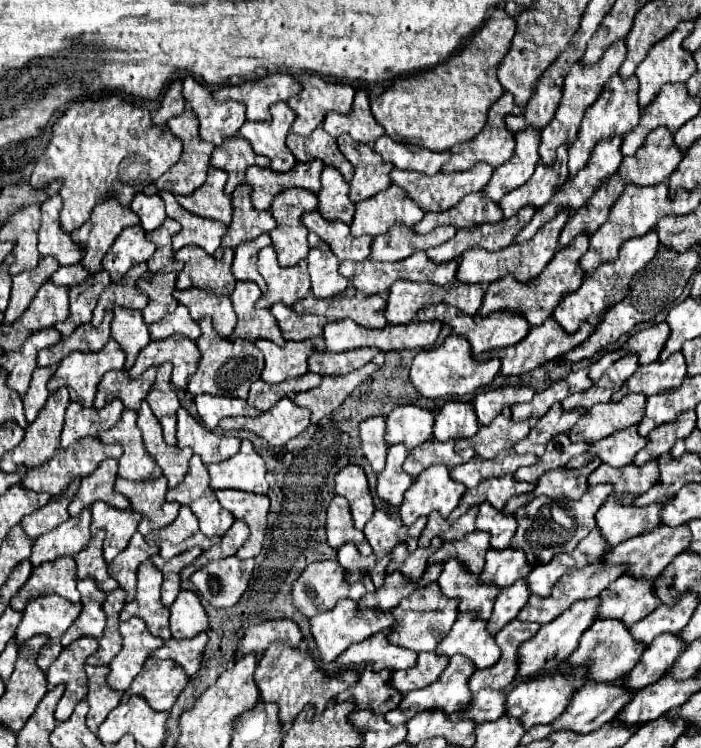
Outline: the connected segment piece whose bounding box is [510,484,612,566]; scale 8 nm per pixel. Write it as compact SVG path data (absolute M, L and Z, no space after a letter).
M596 484L592 486L580 500L568 498L550 498L550 496L536 496L526 506L518 508L518 532L512 538L512 548L522 550L532 566L546 564L552 556L560 552L572 552L576 544L588 536L588 532L596 526L596 512L600 504L612 494L612 484Z

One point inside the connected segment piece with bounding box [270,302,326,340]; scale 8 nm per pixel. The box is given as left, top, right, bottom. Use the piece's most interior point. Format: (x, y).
(294, 326)

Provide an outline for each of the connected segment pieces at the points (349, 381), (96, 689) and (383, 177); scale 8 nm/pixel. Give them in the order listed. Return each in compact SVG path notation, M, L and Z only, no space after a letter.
M368 362L364 368L354 370L346 376L326 376L318 388L298 392L294 396L294 402L312 410L312 422L318 422L322 416L334 412L348 396L350 392L360 386L366 378L376 372L378 366L374 362Z
M86 666L86 674L88 674L88 688L90 688L86 696L86 702L90 704L86 724L90 730L96 732L98 726L106 720L106 716L120 704L124 692L110 688L106 680L110 674L108 666Z
M348 134L338 136L336 142L340 152L354 166L354 180L350 182L352 202L362 202L366 198L372 198L392 184L390 170L394 168L394 164L384 162L382 156L374 152L374 148L352 140Z

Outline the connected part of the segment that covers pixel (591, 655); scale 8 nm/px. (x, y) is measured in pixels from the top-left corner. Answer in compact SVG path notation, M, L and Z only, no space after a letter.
M596 620L592 628L588 628L582 638L576 652L570 656L570 666L580 666L588 662L588 678L594 682L612 682L616 678L622 678L626 672L630 672L638 660L642 658L644 650L648 648L644 642L634 640L630 636L630 630L624 628L626 624L622 620Z

